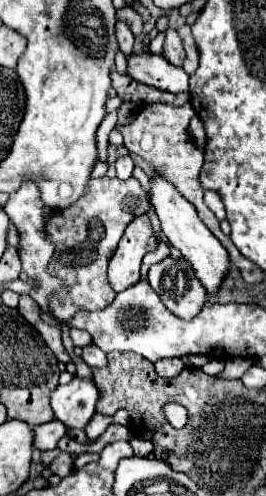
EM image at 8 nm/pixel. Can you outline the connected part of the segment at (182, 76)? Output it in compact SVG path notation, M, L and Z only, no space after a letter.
M128 55L128 69L126 75L130 75L134 81L156 87L160 91L170 93L186 93L188 95L188 73L182 67L170 65L162 55Z

